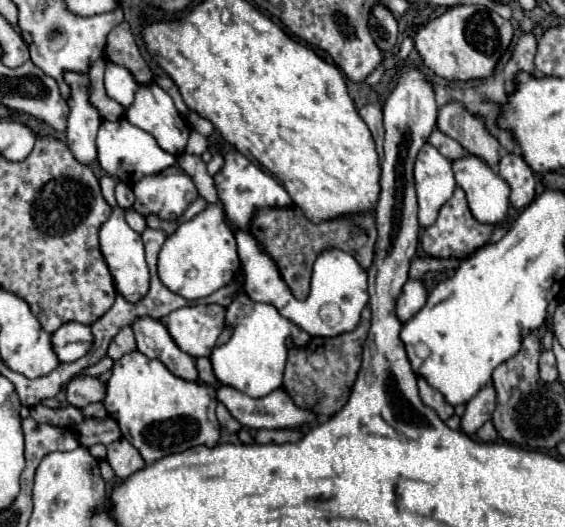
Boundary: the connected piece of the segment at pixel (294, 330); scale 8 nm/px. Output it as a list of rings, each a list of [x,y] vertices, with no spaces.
[[[241,293],[229,307],[227,307],[227,325],[233,327],[233,333],[225,345],[213,349],[209,361],[213,365],[215,377],[253,399],[265,397],[271,391],[279,389],[283,383],[283,369],[287,361],[287,339],[293,339],[297,347],[305,347],[309,343],[309,333],[301,327],[285,319],[273,305],[257,303]]]

